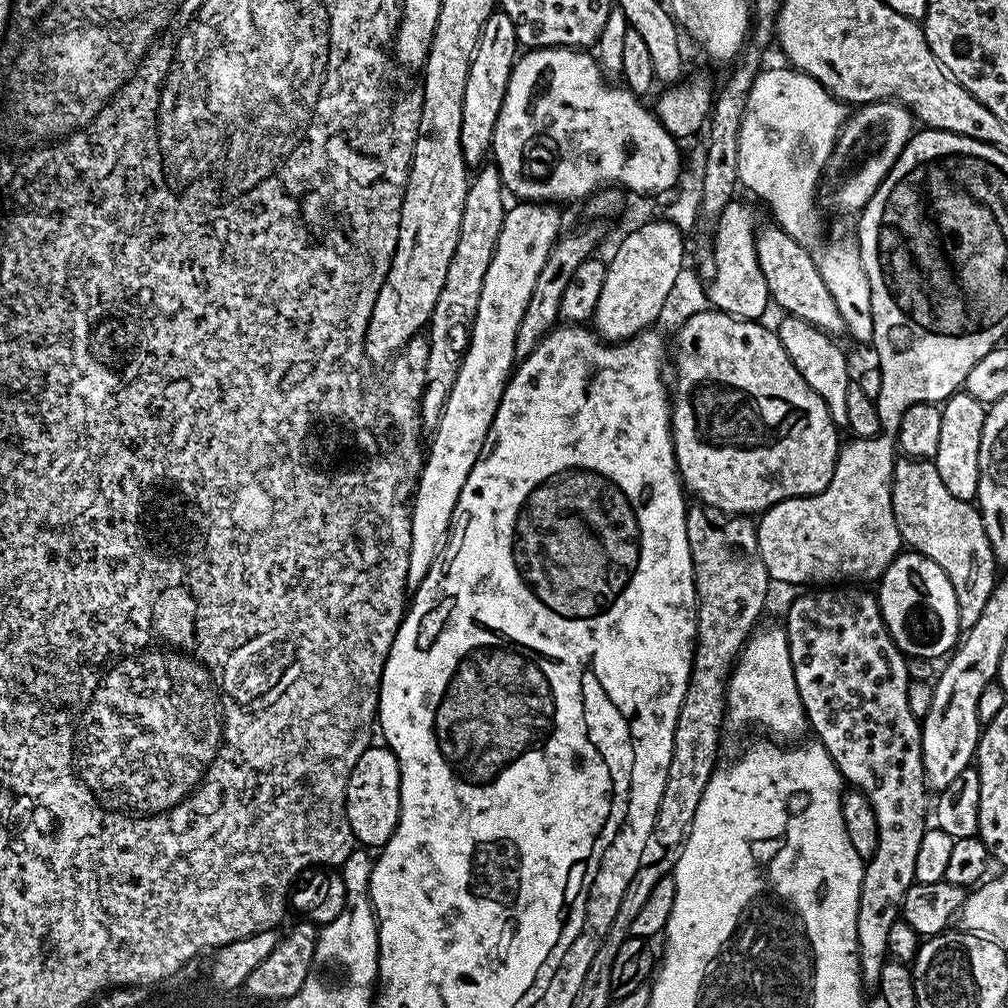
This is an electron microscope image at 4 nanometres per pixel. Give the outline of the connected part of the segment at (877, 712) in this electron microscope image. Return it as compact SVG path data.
M820 586L815 590L804 590L800 597L788 608L788 624L786 631L788 634L788 645L790 646L790 662L794 666L794 682L798 686L800 701L804 707L804 714L808 718L811 731L816 731L815 739L830 754L830 758L838 766L841 777L853 789L862 794L874 806L874 818L878 818L878 850L864 866L864 877L860 887L860 897L858 898L858 922L856 923L856 953L860 956L860 978L865 985L876 986L882 978L882 966L885 960L889 959L888 941L890 926L894 926L896 920L901 919L904 911L904 899L906 890L916 883L914 874L914 862L918 859L918 846L922 842L922 834L926 830L924 819L930 816L930 789L924 778L924 767L922 766L922 742L920 741L921 721L914 714L910 714L910 702L908 701L908 662L903 652L896 643L885 626L881 616L879 599L858 586Z

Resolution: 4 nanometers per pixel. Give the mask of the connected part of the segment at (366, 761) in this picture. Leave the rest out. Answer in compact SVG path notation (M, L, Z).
M369 746L358 758L346 790L346 814L353 837L369 850L379 850L400 821L400 763L387 746Z

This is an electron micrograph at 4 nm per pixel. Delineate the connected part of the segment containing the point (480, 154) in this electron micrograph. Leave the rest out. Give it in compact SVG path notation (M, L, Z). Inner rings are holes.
M492 12L490 18L486 18L486 26L482 26L476 53L470 62L470 74L466 78L466 95L462 98L462 158L469 166L483 165L489 159L498 114L517 59L514 22L510 22L505 12Z

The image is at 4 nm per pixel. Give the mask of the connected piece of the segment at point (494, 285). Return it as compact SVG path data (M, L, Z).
M516 202L504 214L502 230L498 234L498 246L494 246L494 258L490 258L490 270L486 270L486 282L482 282L482 294L478 298L478 310L472 323L472 336L468 339L468 348L458 361L460 369L452 380L452 389L444 400L444 413L436 424L436 433L432 436L432 445L426 448L424 467L420 469L420 479L416 481L414 495L410 500L410 570L408 571L408 587L415 590L426 578L430 566L440 559L440 551L448 540L448 527L452 525L454 506L458 502L458 494L462 494L462 486L466 486L466 478L470 478L470 470L474 470L474 462L478 462L482 446L486 442L486 434L494 422L494 414L500 405L504 386L514 371L518 358L514 354L514 342L518 338L518 326L522 326L522 314L526 314L526 302L530 302L530 294L534 290L534 282L542 266L546 266L546 258L552 245L561 235L559 207L548 202Z

